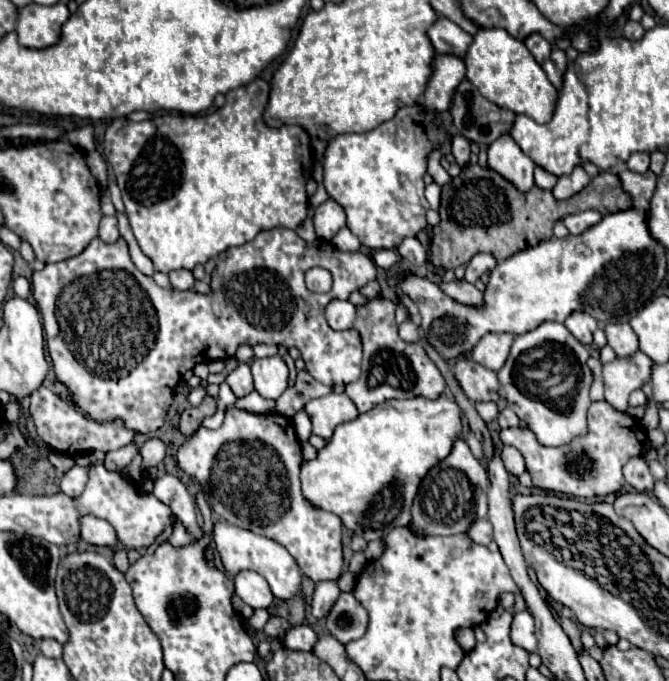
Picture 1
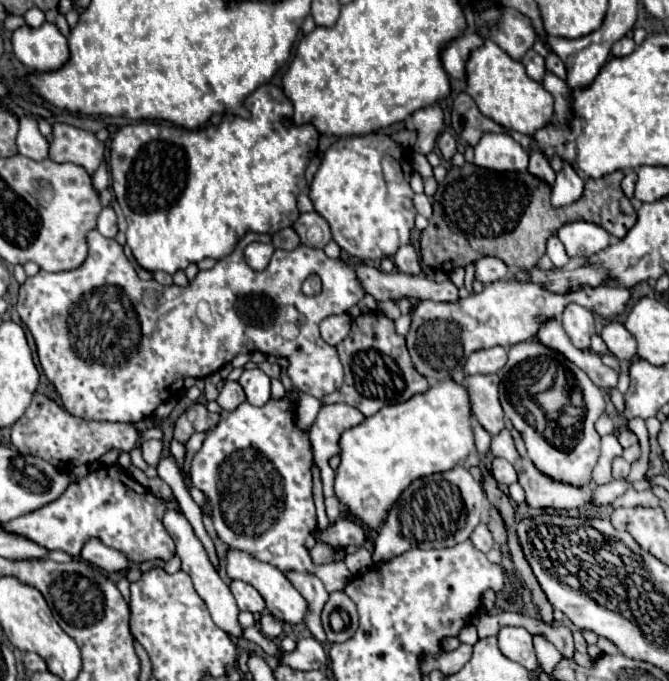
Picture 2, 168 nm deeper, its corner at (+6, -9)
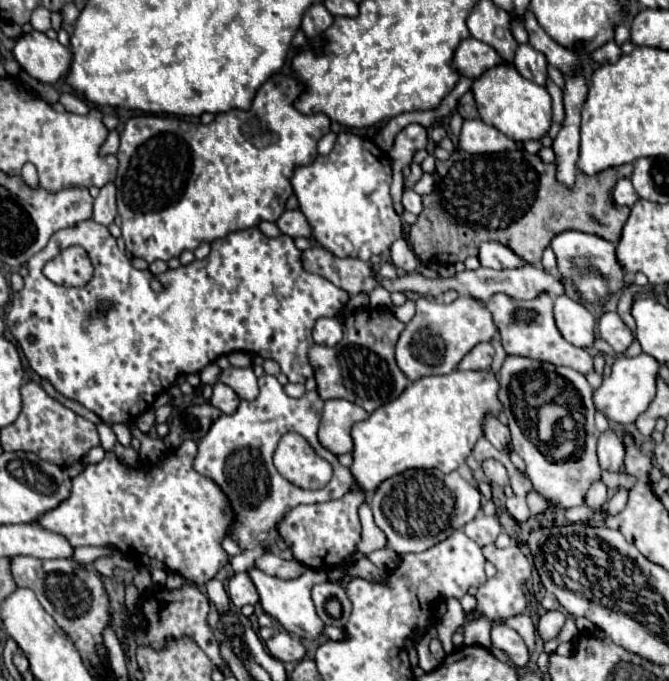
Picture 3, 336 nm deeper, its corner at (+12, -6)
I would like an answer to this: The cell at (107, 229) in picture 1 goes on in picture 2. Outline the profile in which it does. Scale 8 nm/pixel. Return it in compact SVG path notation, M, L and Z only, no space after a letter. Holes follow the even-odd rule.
M106 207L102 209L102 213L98 215L98 227L96 227L104 237L112 239L116 233L118 233L118 227L116 227L116 213L112 207Z

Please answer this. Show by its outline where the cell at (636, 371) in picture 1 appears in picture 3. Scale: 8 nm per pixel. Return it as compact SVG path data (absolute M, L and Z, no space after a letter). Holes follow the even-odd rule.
M540 292L532 300L516 300L508 294L494 294L486 302L486 308L492 314L492 320L500 332L502 346L508 356L526 356L526 358L548 362L554 366L568 366L582 374L590 372L592 356L588 354L588 350L576 348L562 338L562 334L558 332L558 328L554 324L552 304L554 304L554 296L550 292Z

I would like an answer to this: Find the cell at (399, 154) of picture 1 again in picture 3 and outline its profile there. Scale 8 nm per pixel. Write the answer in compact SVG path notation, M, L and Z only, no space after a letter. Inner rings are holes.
M350 132L338 134L338 140L330 154L318 156L310 166L296 168L290 178L290 184L300 204L300 212L306 216L314 240L338 258L350 256L364 262L368 262L374 254L384 254L386 250L390 250L390 244L402 236L402 220L392 208L390 182L392 168L388 156L370 140L364 140Z

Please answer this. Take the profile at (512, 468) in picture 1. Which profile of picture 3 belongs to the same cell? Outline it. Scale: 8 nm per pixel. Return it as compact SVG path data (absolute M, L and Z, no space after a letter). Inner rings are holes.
M484 460L484 462L482 462L482 470L484 470L486 478L488 478L492 484L498 484L498 486L506 486L506 484L508 484L506 468L504 468L498 460Z

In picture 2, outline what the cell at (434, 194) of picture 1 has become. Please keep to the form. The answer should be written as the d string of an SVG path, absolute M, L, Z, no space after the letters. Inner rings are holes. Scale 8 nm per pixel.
M424 193L414 197L414 205L416 205L416 209L418 209L420 215L424 215L426 219L430 219L430 215L432 215L432 203L430 203L430 199Z

